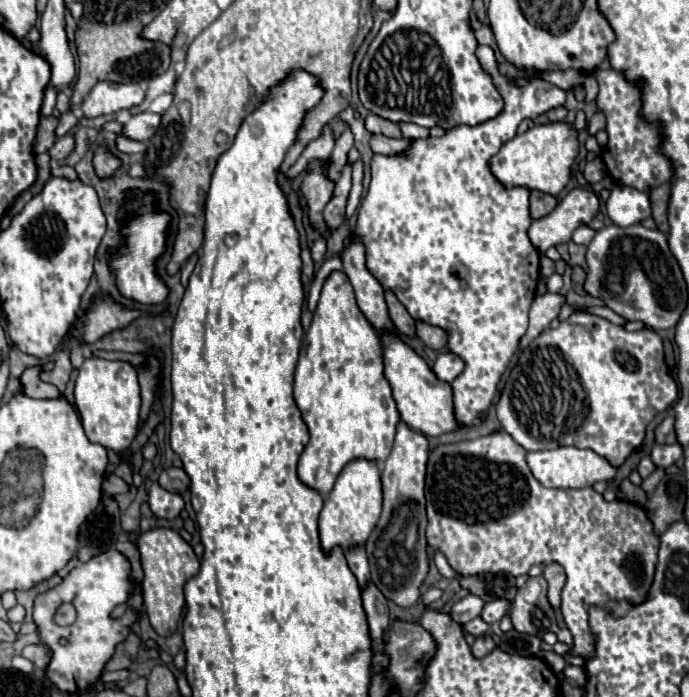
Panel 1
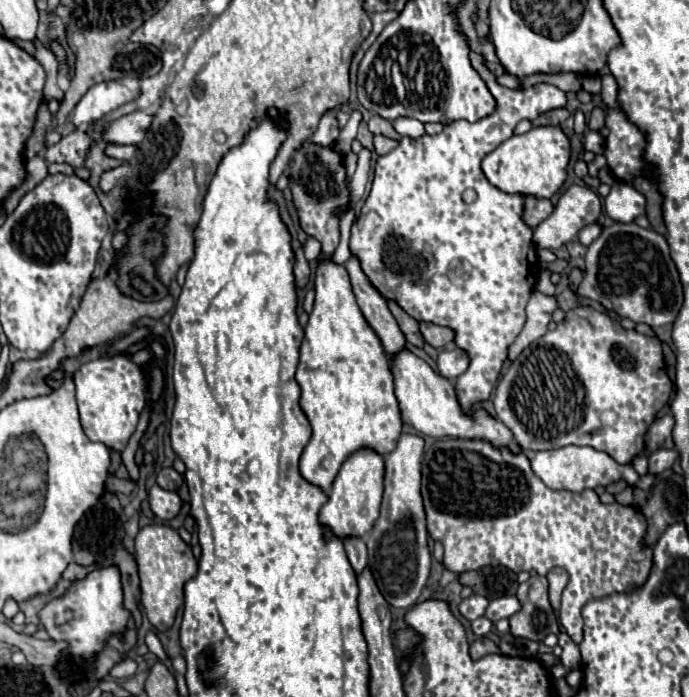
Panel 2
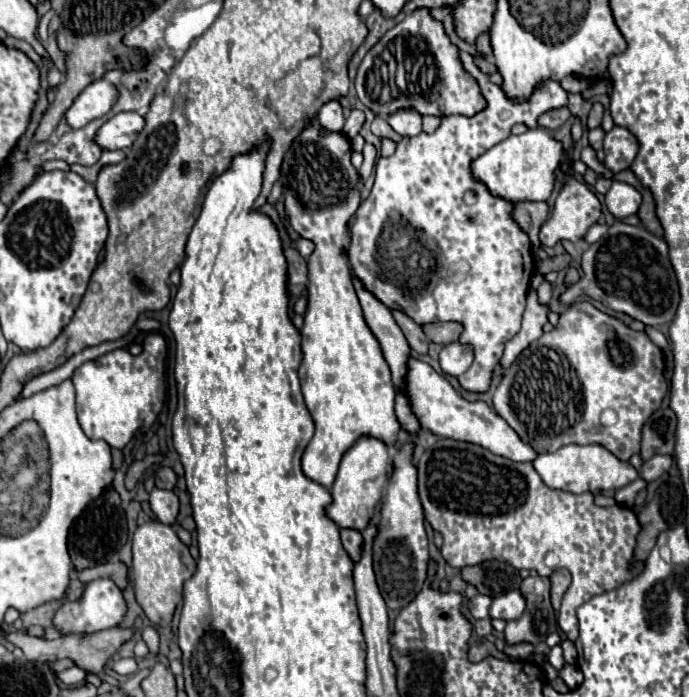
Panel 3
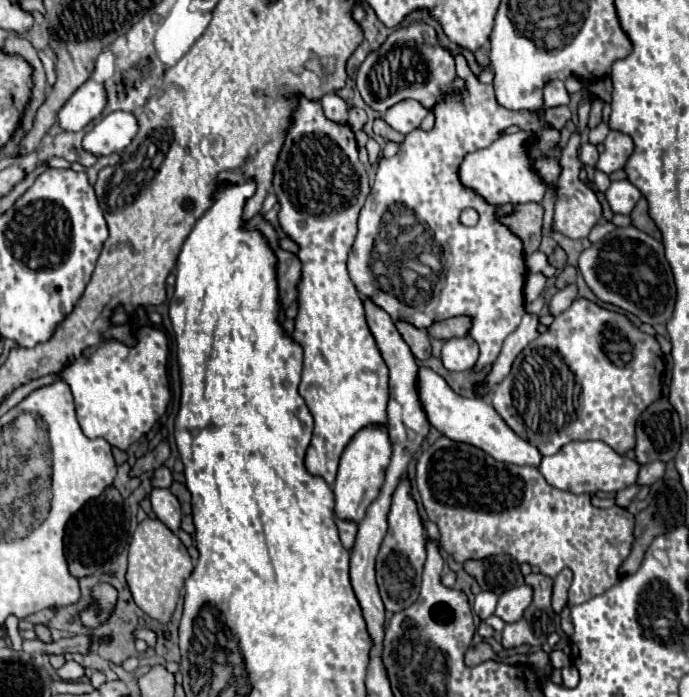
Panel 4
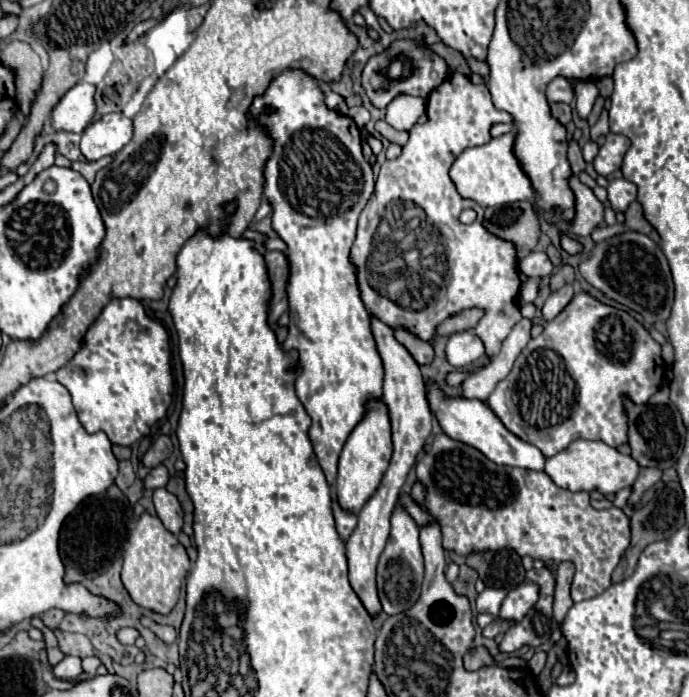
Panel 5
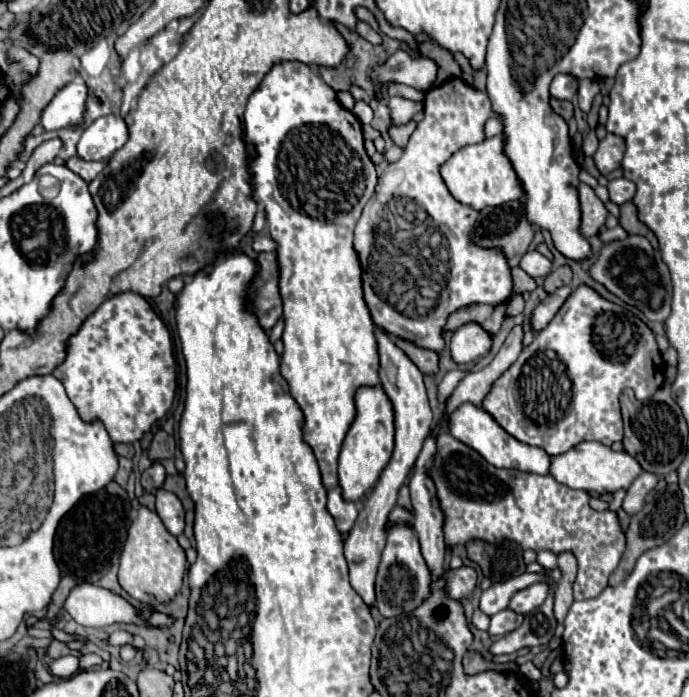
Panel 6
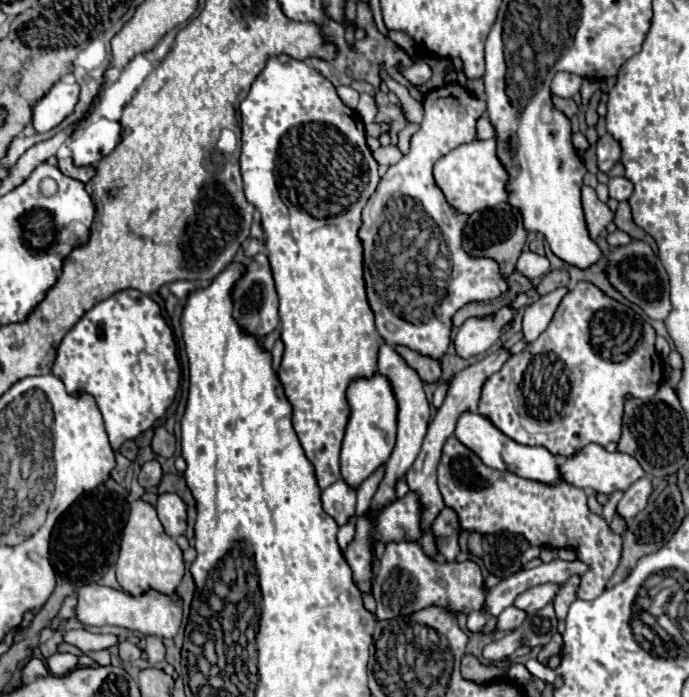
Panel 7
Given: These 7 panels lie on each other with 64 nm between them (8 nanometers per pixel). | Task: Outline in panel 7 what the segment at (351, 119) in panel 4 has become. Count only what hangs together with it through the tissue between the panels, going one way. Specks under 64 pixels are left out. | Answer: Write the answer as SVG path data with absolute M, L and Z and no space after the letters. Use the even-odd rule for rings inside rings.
M360 94L360 102L358 102L358 106L356 106L356 112L358 112L360 118L364 120L364 124L374 122L376 112L378 112L376 100L374 100L370 94Z

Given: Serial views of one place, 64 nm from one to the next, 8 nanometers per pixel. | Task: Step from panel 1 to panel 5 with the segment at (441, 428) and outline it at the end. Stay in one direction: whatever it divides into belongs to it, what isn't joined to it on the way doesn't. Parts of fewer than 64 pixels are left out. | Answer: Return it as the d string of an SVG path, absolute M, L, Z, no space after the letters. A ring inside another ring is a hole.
M430 384L428 388L428 400L430 400L430 408L436 414L442 430L458 440L464 442L468 446L474 446L476 450L480 450L488 460L496 462L496 464L504 464L504 466L520 466L526 470L544 470L546 464L546 456L532 444L520 440L518 436L514 436L512 432L508 432L504 428L504 424L498 420L498 416L480 400L468 400L468 398L444 398L442 390L436 384Z

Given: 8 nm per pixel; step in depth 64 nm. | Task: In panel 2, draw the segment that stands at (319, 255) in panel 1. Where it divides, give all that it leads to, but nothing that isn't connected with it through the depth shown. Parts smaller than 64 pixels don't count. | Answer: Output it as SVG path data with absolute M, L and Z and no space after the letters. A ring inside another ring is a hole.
M308 238L303 245L305 257L308 261L316 260L321 250L321 244L315 238Z

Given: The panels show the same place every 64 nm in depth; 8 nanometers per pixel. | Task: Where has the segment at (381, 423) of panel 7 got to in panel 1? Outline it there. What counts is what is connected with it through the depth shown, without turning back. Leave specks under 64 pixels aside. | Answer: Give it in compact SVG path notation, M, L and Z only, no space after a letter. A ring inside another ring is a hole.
M356 458L344 466L340 472L324 508L320 512L320 542L324 552L330 552L334 546L352 548L368 540L372 528L380 518L380 468L376 460Z

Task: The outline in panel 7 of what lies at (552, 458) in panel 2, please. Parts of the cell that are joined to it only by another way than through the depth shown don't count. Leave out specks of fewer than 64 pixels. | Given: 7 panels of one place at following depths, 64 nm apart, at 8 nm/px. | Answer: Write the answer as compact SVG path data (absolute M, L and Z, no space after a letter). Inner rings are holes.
M588 444L580 452L576 452L576 456L572 456L568 460L560 460L560 474L562 474L564 482L568 482L576 488L592 488L600 494L612 494L614 490L626 492L636 480L640 480L644 476L644 470L628 454L606 452L598 444Z

